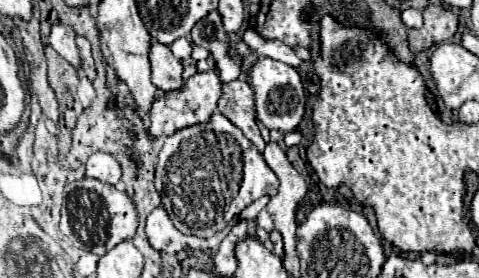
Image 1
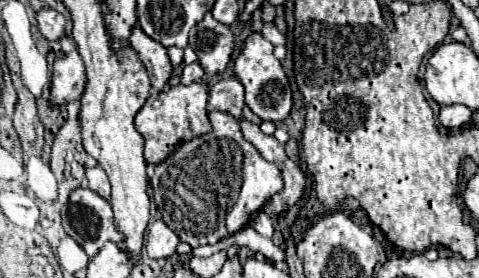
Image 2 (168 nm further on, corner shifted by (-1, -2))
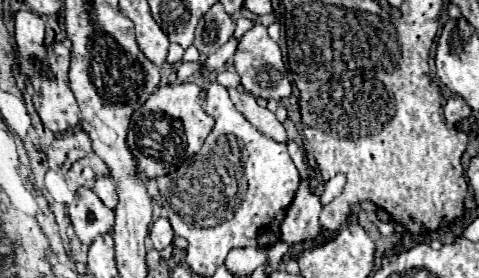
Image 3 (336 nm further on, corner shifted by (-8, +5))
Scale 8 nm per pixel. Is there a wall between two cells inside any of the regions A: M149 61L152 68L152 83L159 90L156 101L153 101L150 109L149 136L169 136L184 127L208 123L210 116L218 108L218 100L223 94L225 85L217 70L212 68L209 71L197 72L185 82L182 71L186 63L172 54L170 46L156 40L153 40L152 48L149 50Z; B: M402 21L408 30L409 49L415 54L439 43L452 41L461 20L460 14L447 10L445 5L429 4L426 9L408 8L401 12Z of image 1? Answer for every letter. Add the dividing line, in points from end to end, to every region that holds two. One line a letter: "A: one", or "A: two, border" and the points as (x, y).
A: two, border (185, 82), (181, 89), (159, 92)
B: two, border (423, 10), (422, 24), (418, 28), (409, 29)

